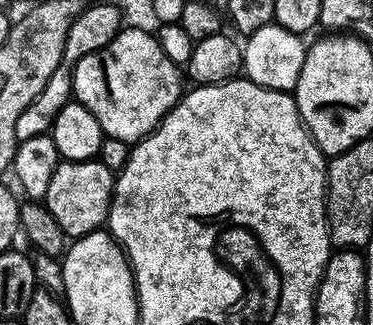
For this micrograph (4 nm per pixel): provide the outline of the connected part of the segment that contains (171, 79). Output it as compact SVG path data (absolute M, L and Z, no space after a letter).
M124 26L109 45L81 57L71 79L74 98L101 125L104 136L134 145L151 134L176 107L184 94L185 75L180 64L165 57L158 38L139 27Z

